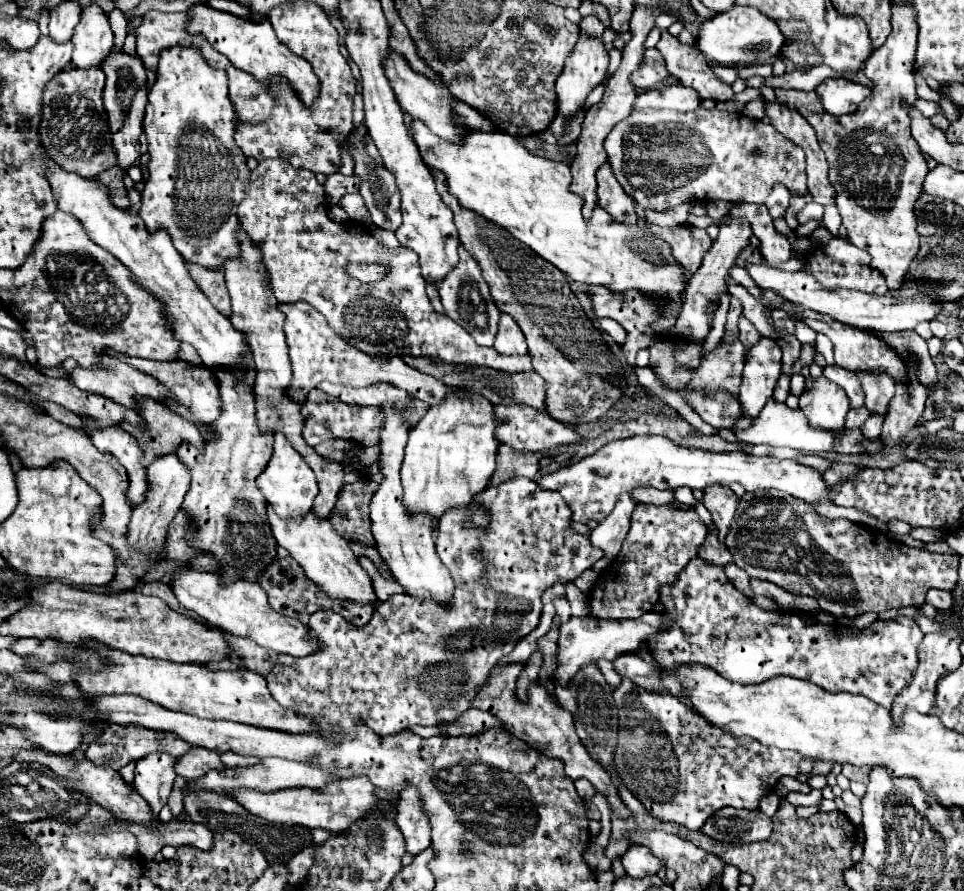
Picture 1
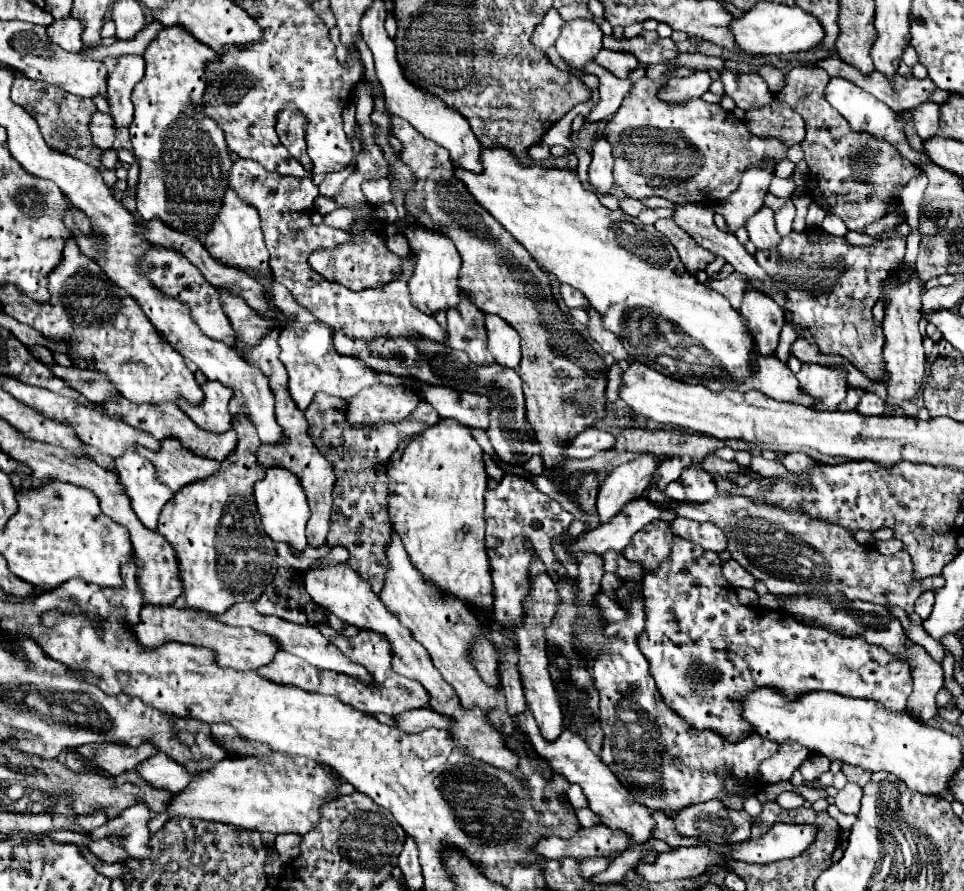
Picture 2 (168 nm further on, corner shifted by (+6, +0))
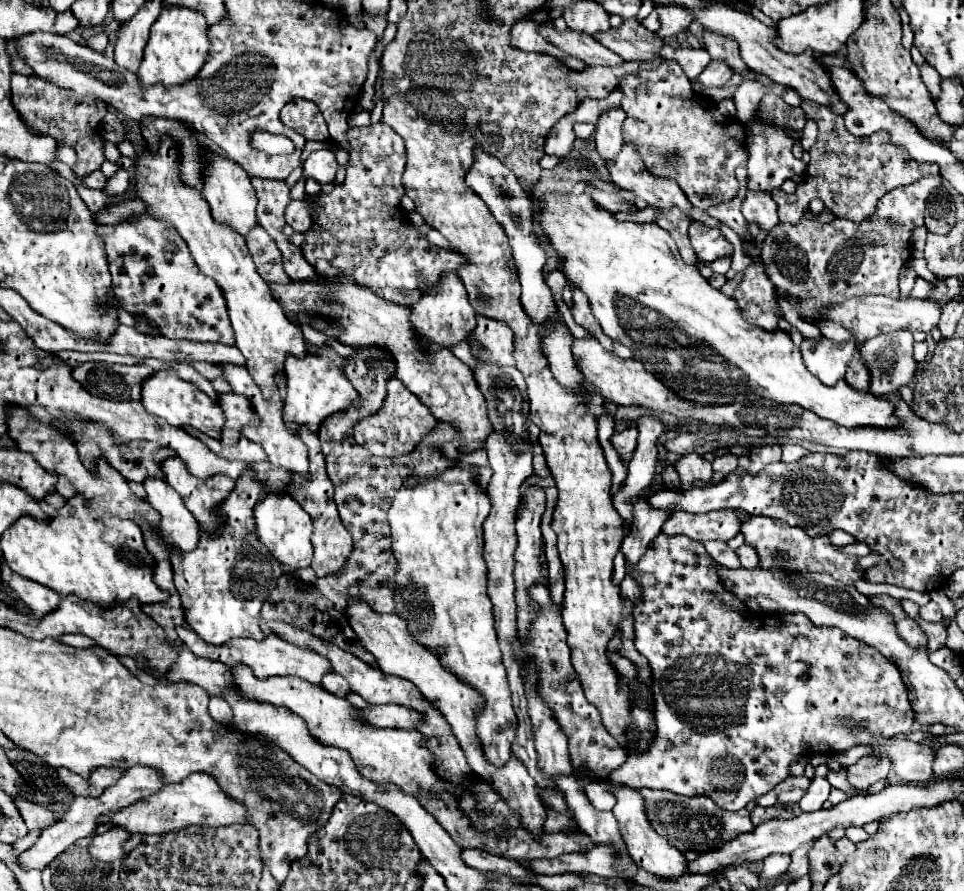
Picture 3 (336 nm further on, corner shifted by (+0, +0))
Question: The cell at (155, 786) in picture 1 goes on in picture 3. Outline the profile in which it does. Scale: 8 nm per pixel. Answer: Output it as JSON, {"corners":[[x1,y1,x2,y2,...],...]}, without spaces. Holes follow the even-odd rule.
{"corners":[[114,828,104,834,96,834,96,836,92,836,92,842,88,846,88,854,96,860,102,860,102,862,122,860,126,856,126,852,122,850,122,844,128,838,130,838,130,834,122,828]]}

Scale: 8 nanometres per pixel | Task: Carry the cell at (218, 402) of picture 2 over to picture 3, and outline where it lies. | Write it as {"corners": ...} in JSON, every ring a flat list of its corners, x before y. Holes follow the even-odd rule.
{"corners":[[238,394,220,396,220,406,226,416,226,430,222,432,222,446,232,446,238,442,244,426,258,426,258,416,250,402]]}

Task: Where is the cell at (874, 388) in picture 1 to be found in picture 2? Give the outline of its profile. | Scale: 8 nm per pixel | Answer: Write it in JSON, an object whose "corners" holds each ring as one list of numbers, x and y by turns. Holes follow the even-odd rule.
{"corners":[[808,228,782,238,776,250,758,250,754,258,776,286,786,292,786,316,808,326,822,352,844,356,876,382,884,376,884,360,880,354,884,336,870,312,878,302,884,274,904,258,904,250,904,236,874,246,850,246,844,238,826,234,820,228]]}

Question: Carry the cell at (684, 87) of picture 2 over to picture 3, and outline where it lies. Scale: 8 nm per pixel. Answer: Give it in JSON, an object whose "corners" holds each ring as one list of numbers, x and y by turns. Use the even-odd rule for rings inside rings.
{"corners":[[712,60,704,72,698,76,698,80,704,84,704,86,726,86,728,80,734,76,734,70,724,62,724,60]]}

